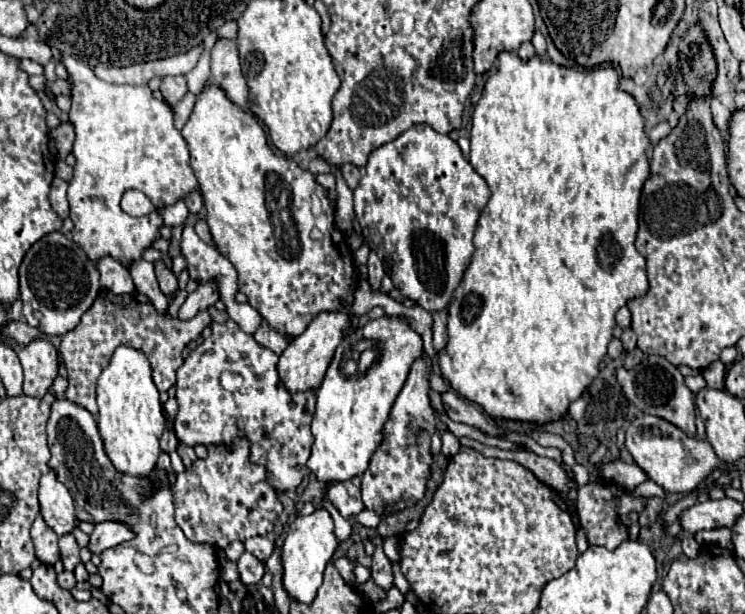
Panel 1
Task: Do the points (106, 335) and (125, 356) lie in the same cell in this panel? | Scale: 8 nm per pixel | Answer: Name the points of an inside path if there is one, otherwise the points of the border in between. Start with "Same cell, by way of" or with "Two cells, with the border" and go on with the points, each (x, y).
Two cells, with the border (102, 372), (109, 364), (114, 348), (119, 347), (119, 345), (126, 345), (127, 347), (143, 351), (149, 358), (151, 367)

